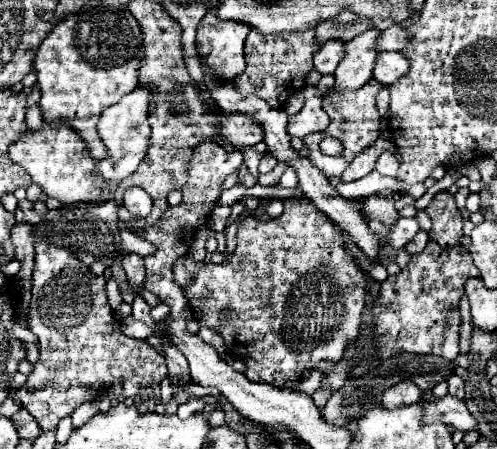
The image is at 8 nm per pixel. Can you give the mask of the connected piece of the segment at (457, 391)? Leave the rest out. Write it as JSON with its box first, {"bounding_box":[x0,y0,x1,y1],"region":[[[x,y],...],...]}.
{"bounding_box":[447,374,465,398],"region":[[[451,374],[449,376],[449,380],[447,380],[447,384],[449,384],[449,394],[453,394],[453,396],[457,396],[457,398],[465,398],[465,390],[463,390],[463,380],[457,376],[457,374]]]}

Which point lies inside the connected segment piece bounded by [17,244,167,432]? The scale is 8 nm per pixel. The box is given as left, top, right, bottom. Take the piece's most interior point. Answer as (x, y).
(82, 350)

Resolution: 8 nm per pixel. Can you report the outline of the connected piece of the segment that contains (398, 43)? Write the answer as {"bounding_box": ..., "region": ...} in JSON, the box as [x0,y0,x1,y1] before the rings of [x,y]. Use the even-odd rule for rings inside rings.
{"bounding_box":[377,24,409,52],"region":[[[395,24],[387,30],[381,32],[379,40],[377,40],[377,48],[383,52],[383,50],[403,50],[407,44],[409,44],[409,32],[407,28],[403,28],[401,24]]]}

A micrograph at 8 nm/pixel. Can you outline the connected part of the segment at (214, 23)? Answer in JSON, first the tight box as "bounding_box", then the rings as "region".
{"bounding_box":[197,6,249,78],"region":[[[217,6],[207,10],[197,28],[197,52],[219,78],[235,78],[245,70],[243,44],[249,24],[235,20],[219,20]]]}

